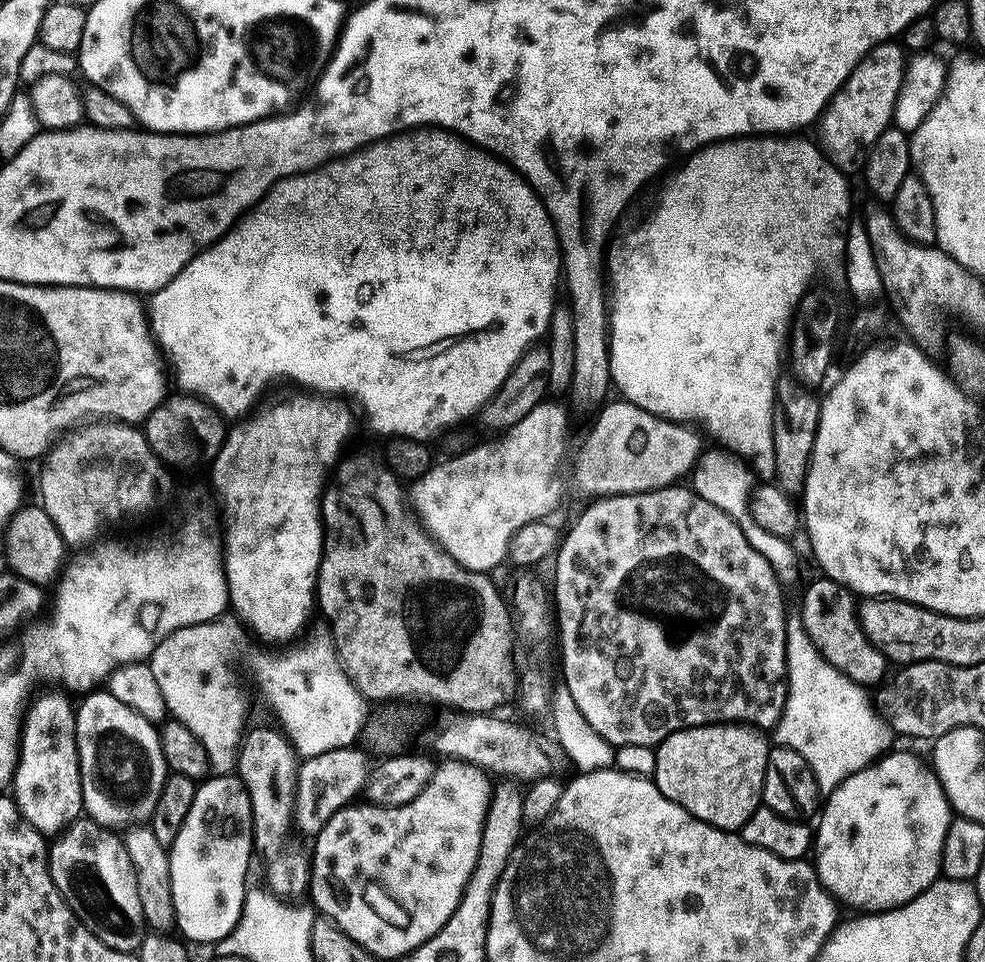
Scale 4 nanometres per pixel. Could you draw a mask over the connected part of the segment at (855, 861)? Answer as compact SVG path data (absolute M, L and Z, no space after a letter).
M889 751L880 757L879 760L871 763L868 767L863 768L861 772L855 772L850 778L841 782L834 791L827 793L826 803L819 813L818 821L820 825L814 828L814 867L822 886L832 895L841 905L849 904L852 908L860 908L861 913L871 914L873 912L889 912L891 908L901 908L906 902L918 898L932 885L941 875L940 859L942 858L942 842L946 838L948 821L950 819L950 805L944 788L940 784L935 771L927 763L924 764L912 752Z

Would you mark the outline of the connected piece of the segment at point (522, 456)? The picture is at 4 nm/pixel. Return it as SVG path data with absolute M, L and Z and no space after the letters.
M545 398L541 400L538 406L534 406L534 410L530 410L530 414L526 414L526 418L522 418L522 422L518 422L514 427L507 429L499 438L488 438L485 444L480 444L477 448L472 448L469 452L464 452L461 456L456 456L453 460L444 460L433 463L433 466L425 476L421 476L415 481L410 488L410 504L420 523L428 529L433 540L439 547L456 559L464 568L470 569L472 572L491 573L492 568L496 568L500 563L508 560L508 547L511 539L514 538L515 532L522 526L526 526L532 521L543 521L545 518L551 517L551 512L560 504L560 495L564 492L564 480L560 477L560 467L564 464L564 451L568 448L568 412L553 398Z

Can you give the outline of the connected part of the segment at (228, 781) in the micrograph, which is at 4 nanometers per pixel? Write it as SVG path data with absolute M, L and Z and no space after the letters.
M235 774L205 779L168 853L175 927L185 941L212 946L234 930L242 915L244 879L252 856L252 807L244 783Z

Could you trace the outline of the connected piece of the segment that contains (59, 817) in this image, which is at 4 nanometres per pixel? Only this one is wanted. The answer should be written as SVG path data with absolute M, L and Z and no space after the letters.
M44 692L32 705L27 705L22 716L16 775L10 785L11 795L26 822L48 838L63 832L81 819L84 812L76 741L76 708L67 700L69 697L60 692Z

